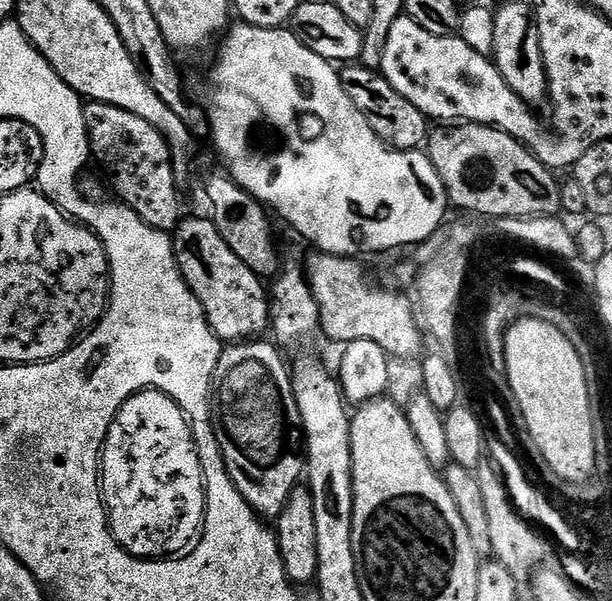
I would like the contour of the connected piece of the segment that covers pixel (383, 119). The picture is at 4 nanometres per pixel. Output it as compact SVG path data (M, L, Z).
M352 63L341 68L339 74L346 95L350 97L354 107L360 109L360 114L368 120L368 126L372 128L374 135L378 135L381 143L397 151L416 151L425 144L430 132L429 122L410 103L410 99L402 99L402 95L394 91L383 73Z

